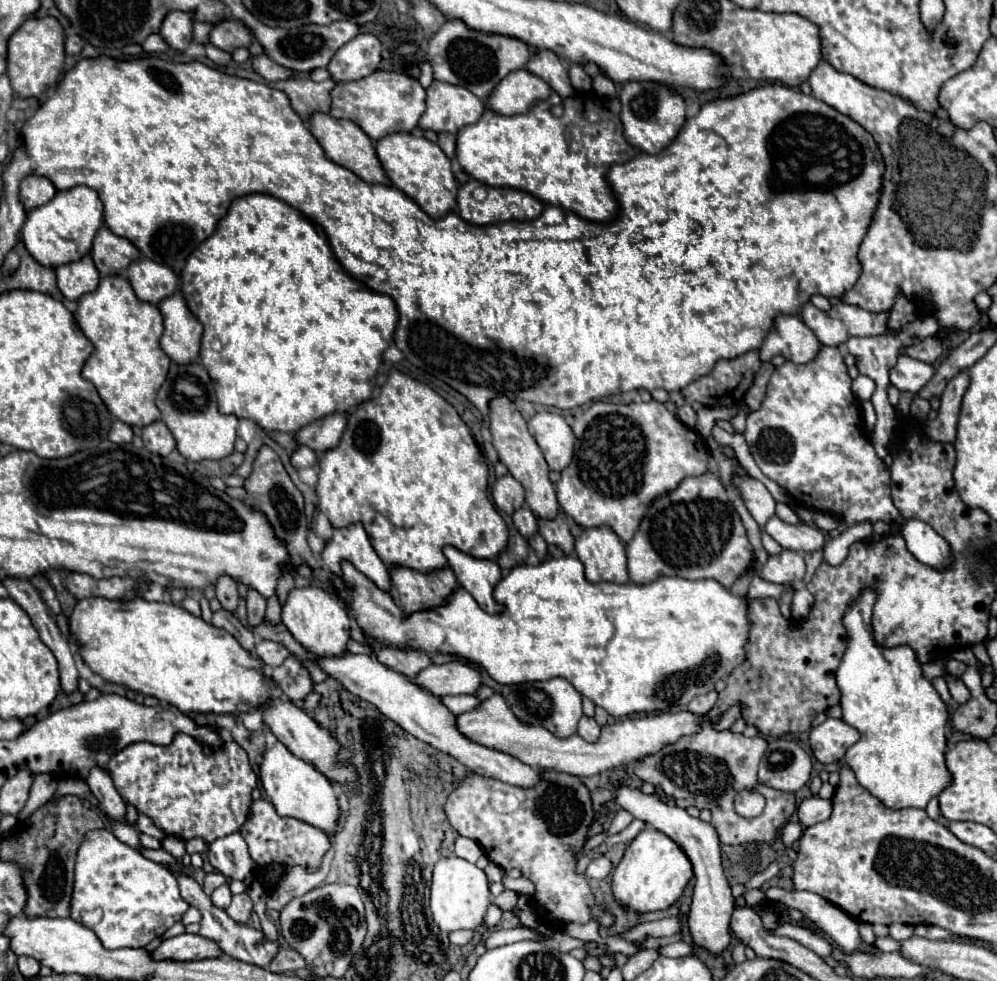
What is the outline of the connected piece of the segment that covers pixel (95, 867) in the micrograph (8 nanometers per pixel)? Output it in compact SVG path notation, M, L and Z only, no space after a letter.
M95 829L83 837L75 859L75 887L71 899L71 919L83 923L83 915L101 909L103 919L91 925L105 949L139 949L161 937L189 905L179 895L175 877L159 863L149 861L139 851L123 845L111 829Z

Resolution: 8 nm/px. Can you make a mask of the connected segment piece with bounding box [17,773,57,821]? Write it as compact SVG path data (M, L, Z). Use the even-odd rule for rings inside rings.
M47 773L35 775L35 777L33 777L31 791L29 791L29 801L27 801L27 805L23 807L23 811L17 815L19 821L25 821L35 809L39 809L41 805L45 805L45 803L53 797L55 789L57 789L57 781L55 781L51 775L47 775Z

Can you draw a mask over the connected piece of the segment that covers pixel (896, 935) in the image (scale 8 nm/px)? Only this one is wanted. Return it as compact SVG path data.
M893 923L893 925L889 925L889 935L895 941L903 941L903 939L913 935L913 927L911 925L903 925L903 923Z

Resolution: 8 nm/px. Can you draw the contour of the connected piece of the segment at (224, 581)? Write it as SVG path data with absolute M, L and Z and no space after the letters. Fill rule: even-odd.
M219 575L217 583L215 583L215 591L217 591L217 599L221 601L223 609L227 611L235 611L237 601L239 601L239 593L237 593L237 581L229 575Z

